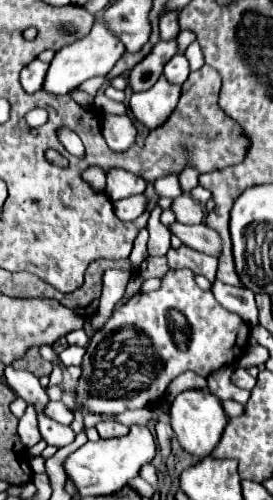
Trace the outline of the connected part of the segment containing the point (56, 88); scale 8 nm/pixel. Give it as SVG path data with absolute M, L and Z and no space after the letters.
M97 17L89 35L55 53L43 83L43 91L51 95L67 95L71 89L75 89L77 85L81 85L91 77L107 77L123 53L125 53L125 45L117 37L113 37L111 31L105 27L105 21Z

